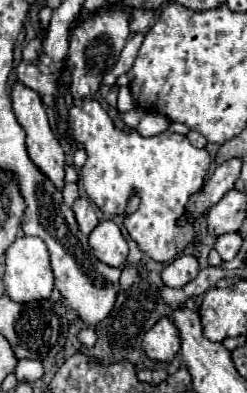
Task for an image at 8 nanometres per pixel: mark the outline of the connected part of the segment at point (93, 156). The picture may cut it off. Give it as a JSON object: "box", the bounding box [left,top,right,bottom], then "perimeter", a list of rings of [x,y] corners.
{"box":[68,99,212,261],"perimeter":[[[86,99],[68,109],[68,135],[76,143],[82,143],[88,155],[80,169],[86,195],[102,213],[122,215],[128,197],[136,193],[140,205],[132,215],[124,215],[124,227],[138,247],[154,261],[172,261],[194,239],[194,223],[178,225],[178,209],[184,215],[190,195],[202,189],[206,171],[212,163],[208,151],[190,145],[184,135],[170,131],[154,137],[142,137],[136,129],[120,131],[114,127],[104,107],[94,99]]]}

